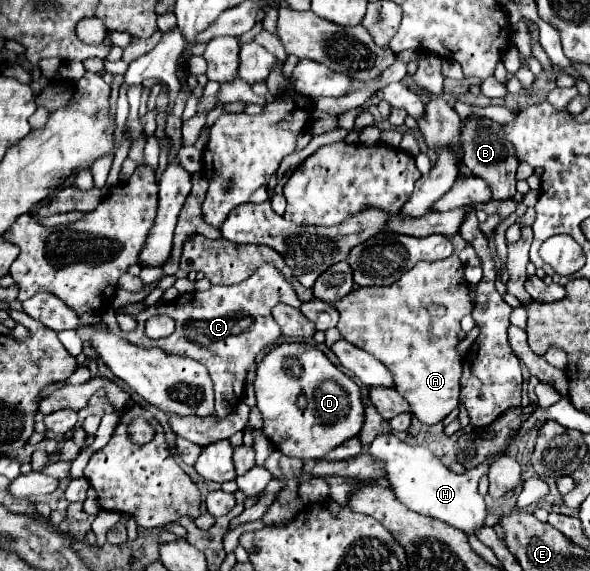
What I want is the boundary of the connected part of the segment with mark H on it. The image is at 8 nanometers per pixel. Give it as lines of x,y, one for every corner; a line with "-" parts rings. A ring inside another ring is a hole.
389,431
377,435
377,439
371,443
369,453
387,465
387,479
391,481
397,499
405,503
409,509
445,521
447,525
461,529
465,535
475,535
485,525
487,511
483,497
477,493
477,481
483,473
489,471
487,463
457,475
451,469
447,469
429,449
407,445

